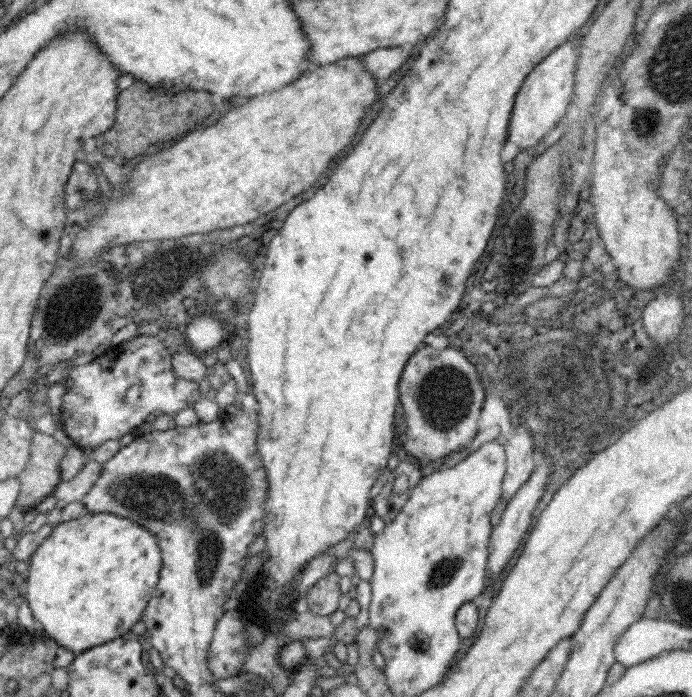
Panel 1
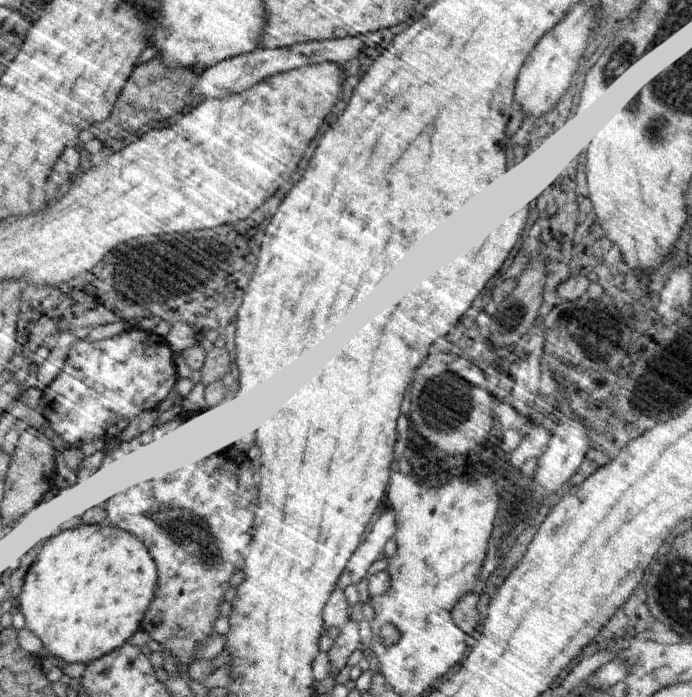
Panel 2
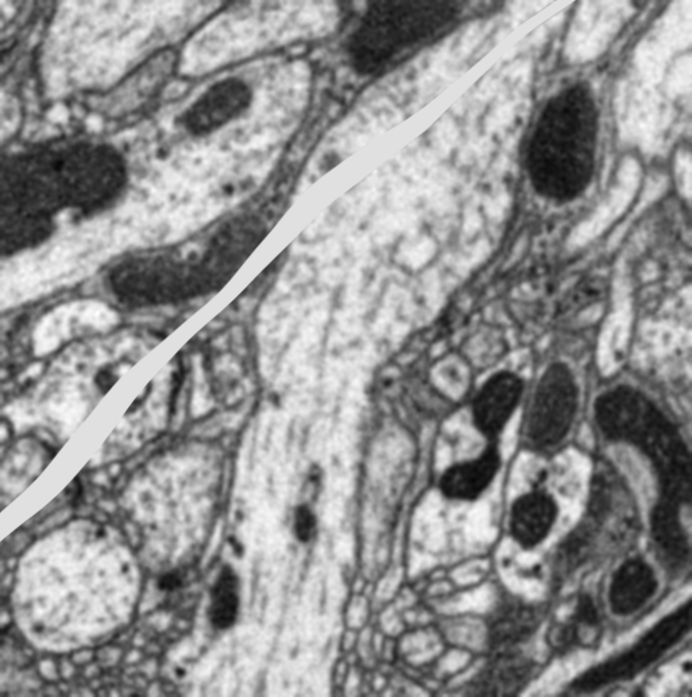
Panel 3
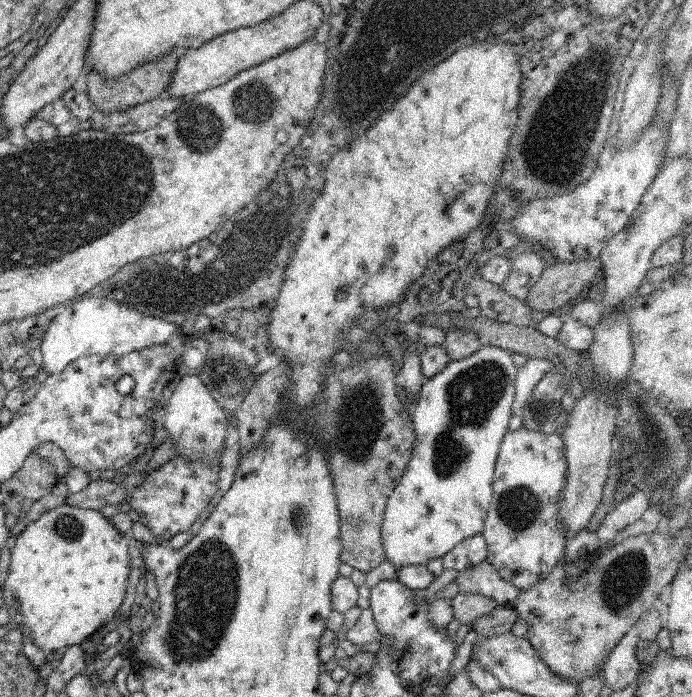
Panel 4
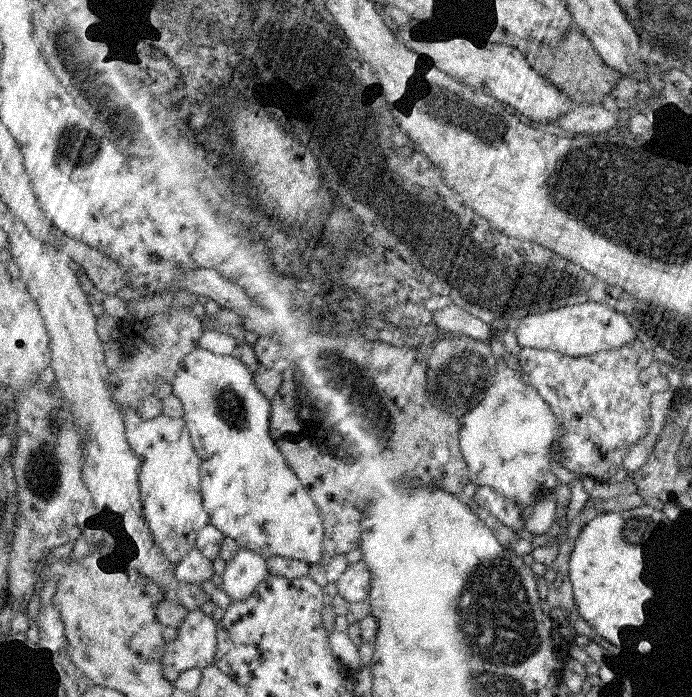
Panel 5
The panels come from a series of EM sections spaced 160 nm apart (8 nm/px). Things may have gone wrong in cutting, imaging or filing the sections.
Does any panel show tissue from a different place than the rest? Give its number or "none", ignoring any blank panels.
none

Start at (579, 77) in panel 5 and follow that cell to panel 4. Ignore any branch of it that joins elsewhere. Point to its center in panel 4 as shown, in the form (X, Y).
(147, 82)

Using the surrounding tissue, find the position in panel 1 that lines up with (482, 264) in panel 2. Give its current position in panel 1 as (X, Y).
(471, 250)

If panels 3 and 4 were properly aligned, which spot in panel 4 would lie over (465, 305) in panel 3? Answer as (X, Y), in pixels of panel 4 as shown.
(454, 294)

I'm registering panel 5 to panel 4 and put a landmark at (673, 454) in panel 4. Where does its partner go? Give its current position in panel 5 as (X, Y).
(15, 449)

